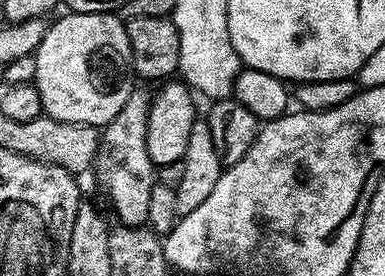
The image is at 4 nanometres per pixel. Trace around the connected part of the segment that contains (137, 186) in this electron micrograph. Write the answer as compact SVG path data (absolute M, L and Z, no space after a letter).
M138 88L133 89L130 100L122 104L122 112L118 112L118 116L114 116L114 120L110 120L110 124L102 128L96 152L94 175L104 185L117 216L124 224L140 224L136 222L143 223L147 219L150 192L158 181L157 171L146 148L149 105L150 94Z

